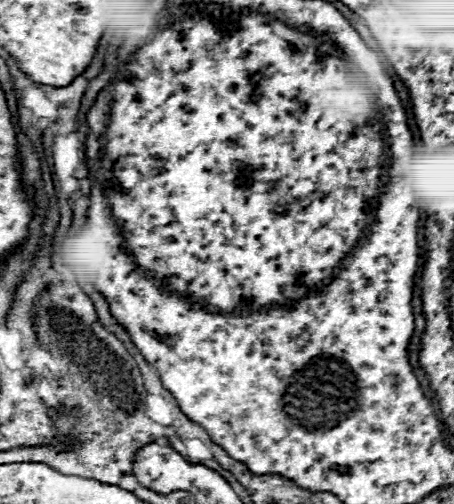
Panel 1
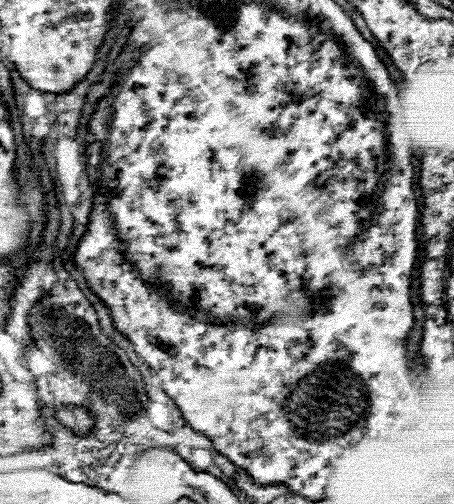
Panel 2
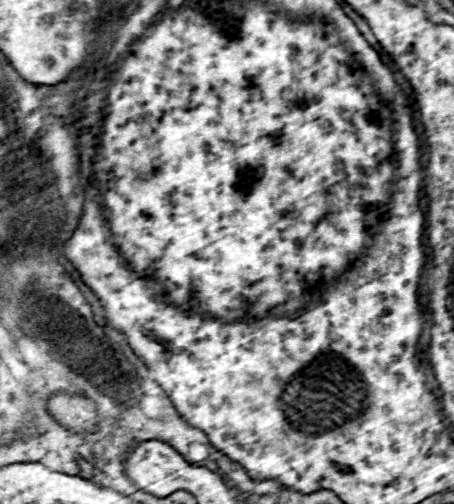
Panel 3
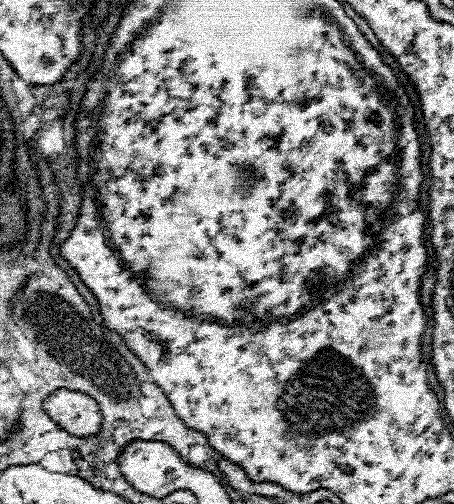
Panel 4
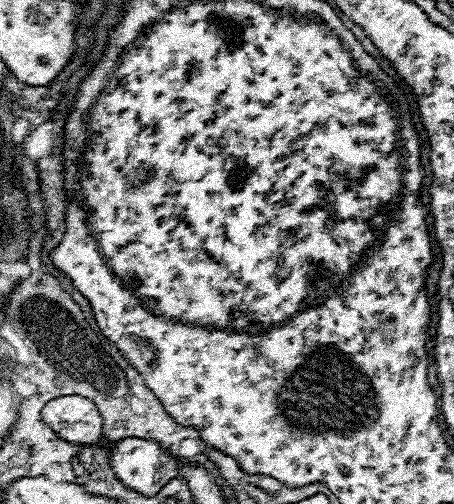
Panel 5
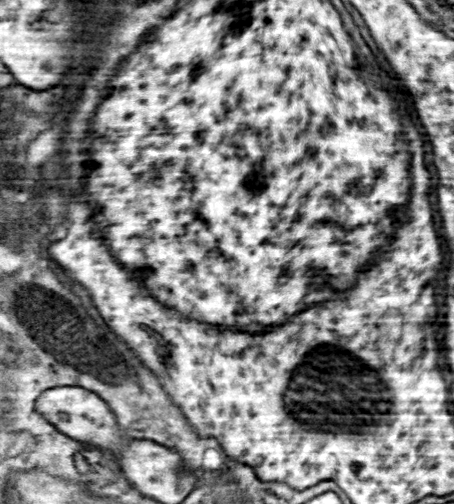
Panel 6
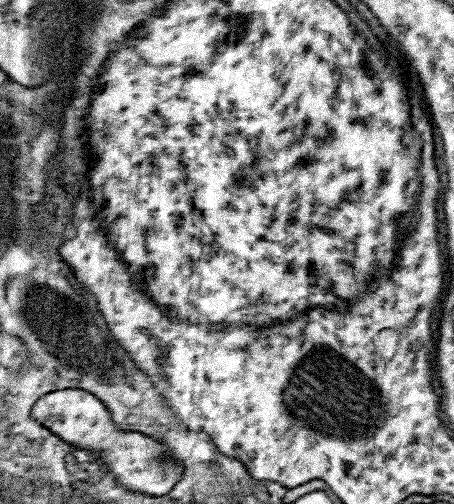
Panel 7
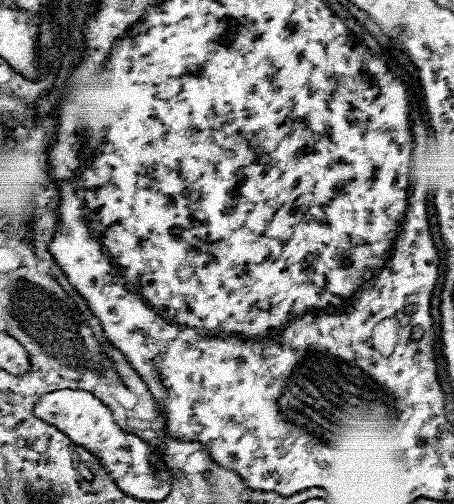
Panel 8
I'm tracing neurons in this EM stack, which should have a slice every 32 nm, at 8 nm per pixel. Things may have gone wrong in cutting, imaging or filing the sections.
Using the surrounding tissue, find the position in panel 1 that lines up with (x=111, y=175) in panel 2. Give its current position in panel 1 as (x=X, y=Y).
(x=107, y=167)

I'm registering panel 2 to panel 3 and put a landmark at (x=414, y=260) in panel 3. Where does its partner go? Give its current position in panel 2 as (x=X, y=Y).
(x=410, y=252)

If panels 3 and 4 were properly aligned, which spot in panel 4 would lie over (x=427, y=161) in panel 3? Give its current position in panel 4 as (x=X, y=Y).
(x=427, y=161)

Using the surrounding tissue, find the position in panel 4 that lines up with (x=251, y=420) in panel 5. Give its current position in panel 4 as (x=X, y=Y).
(x=255, y=428)

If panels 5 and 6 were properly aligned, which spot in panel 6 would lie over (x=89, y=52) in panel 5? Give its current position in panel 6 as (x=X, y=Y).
(x=92, y=59)

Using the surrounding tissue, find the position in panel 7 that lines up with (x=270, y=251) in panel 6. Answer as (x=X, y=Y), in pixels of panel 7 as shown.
(x=269, y=248)

